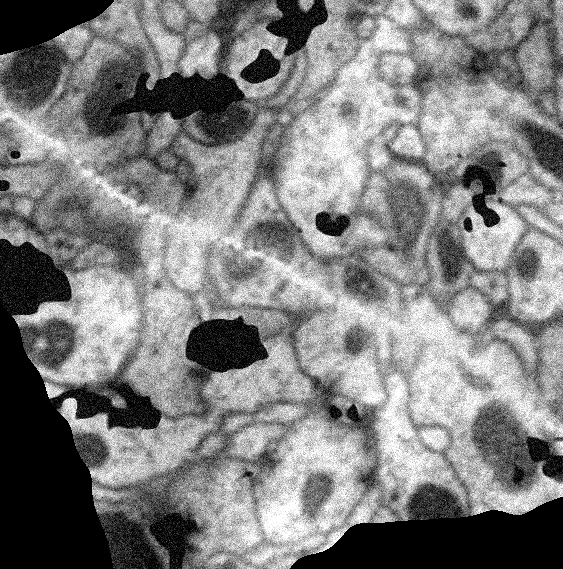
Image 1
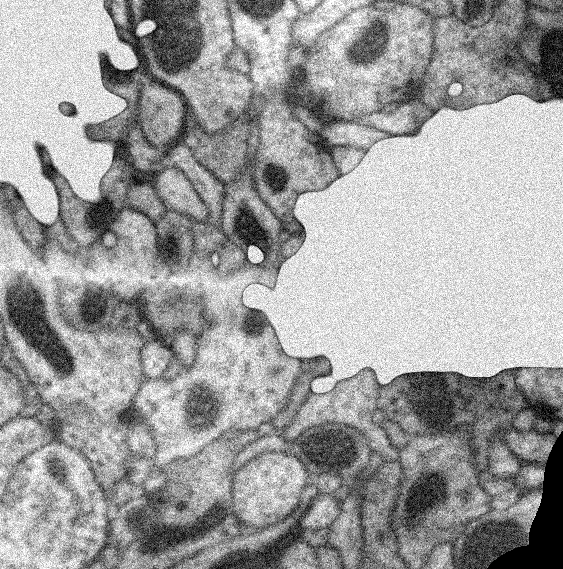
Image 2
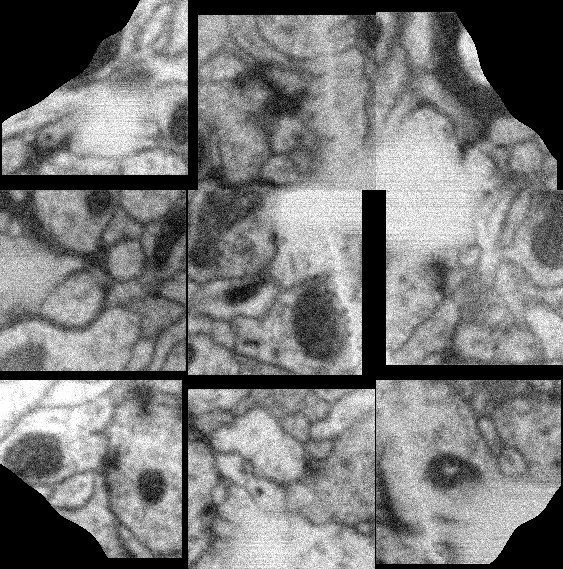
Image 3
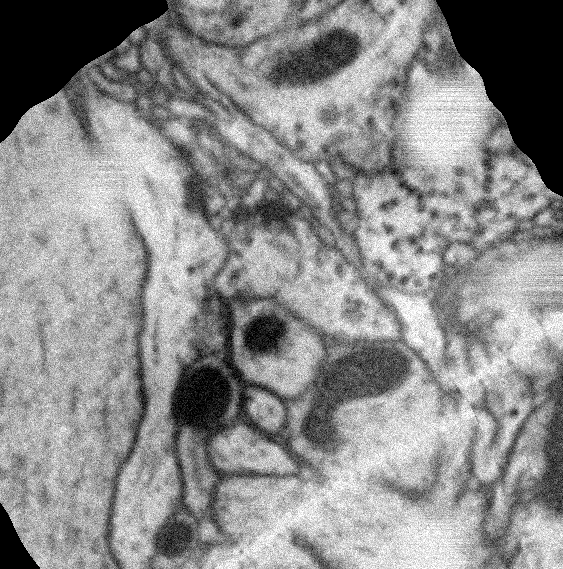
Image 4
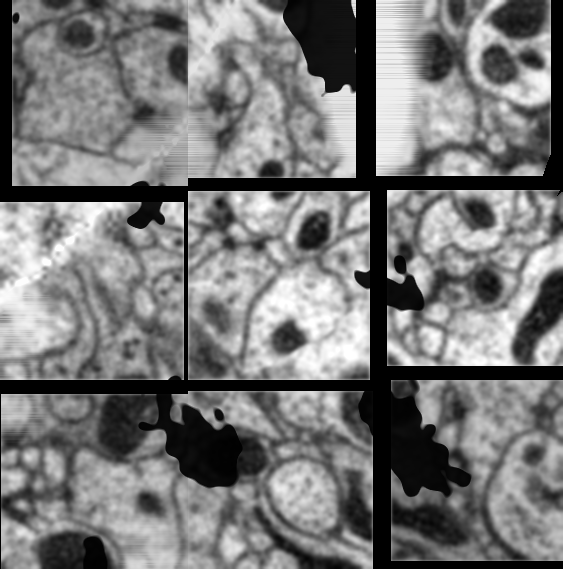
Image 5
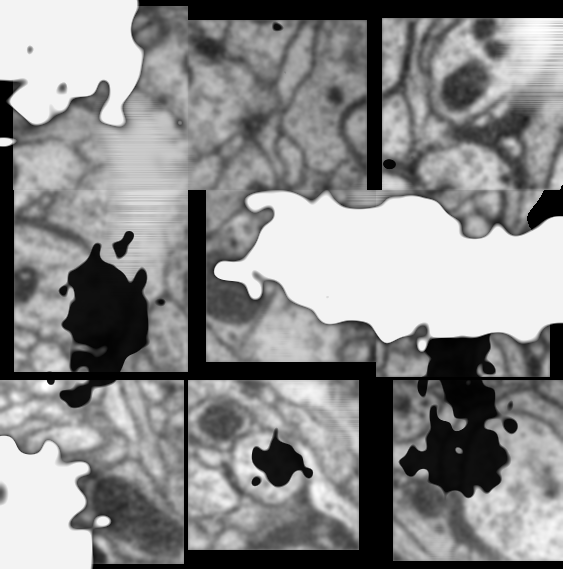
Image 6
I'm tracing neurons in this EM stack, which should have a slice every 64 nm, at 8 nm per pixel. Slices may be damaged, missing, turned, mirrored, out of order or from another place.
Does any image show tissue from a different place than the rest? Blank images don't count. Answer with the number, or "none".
4

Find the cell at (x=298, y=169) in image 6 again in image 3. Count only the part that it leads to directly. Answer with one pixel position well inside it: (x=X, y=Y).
(x=48, y=445)

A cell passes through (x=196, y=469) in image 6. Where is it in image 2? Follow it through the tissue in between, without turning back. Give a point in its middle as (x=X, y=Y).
(x=323, y=511)

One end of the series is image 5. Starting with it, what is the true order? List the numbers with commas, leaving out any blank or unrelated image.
5, 2, 1, 3, 6

